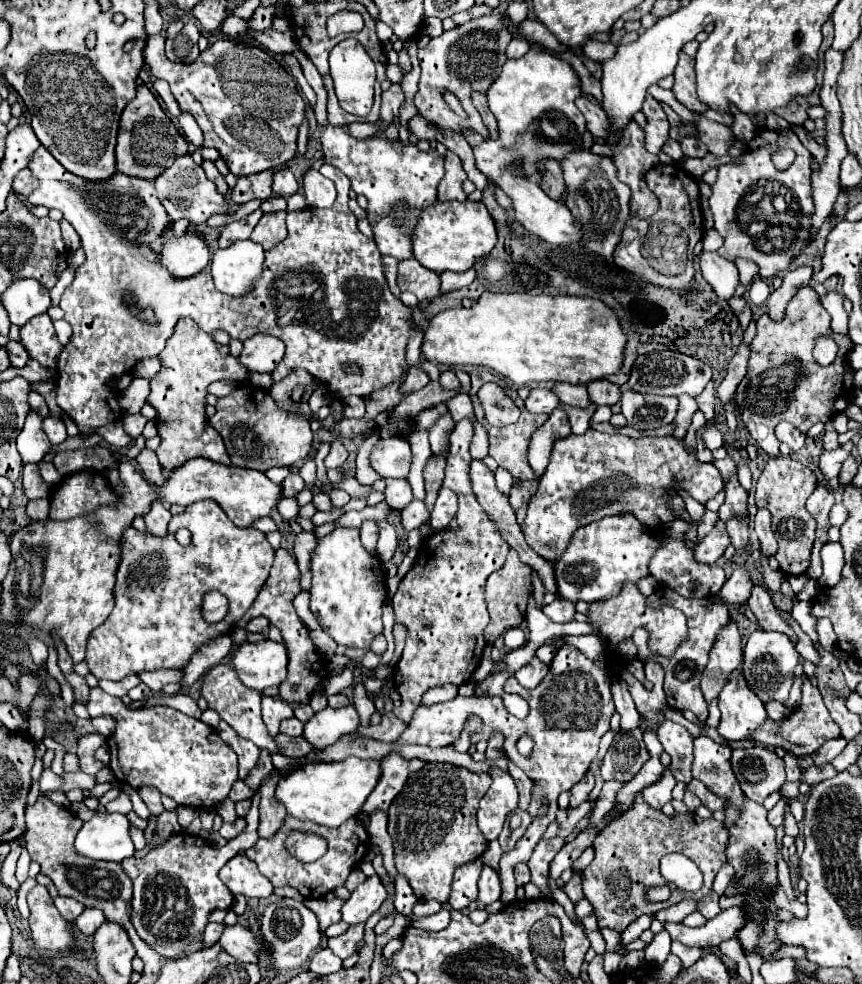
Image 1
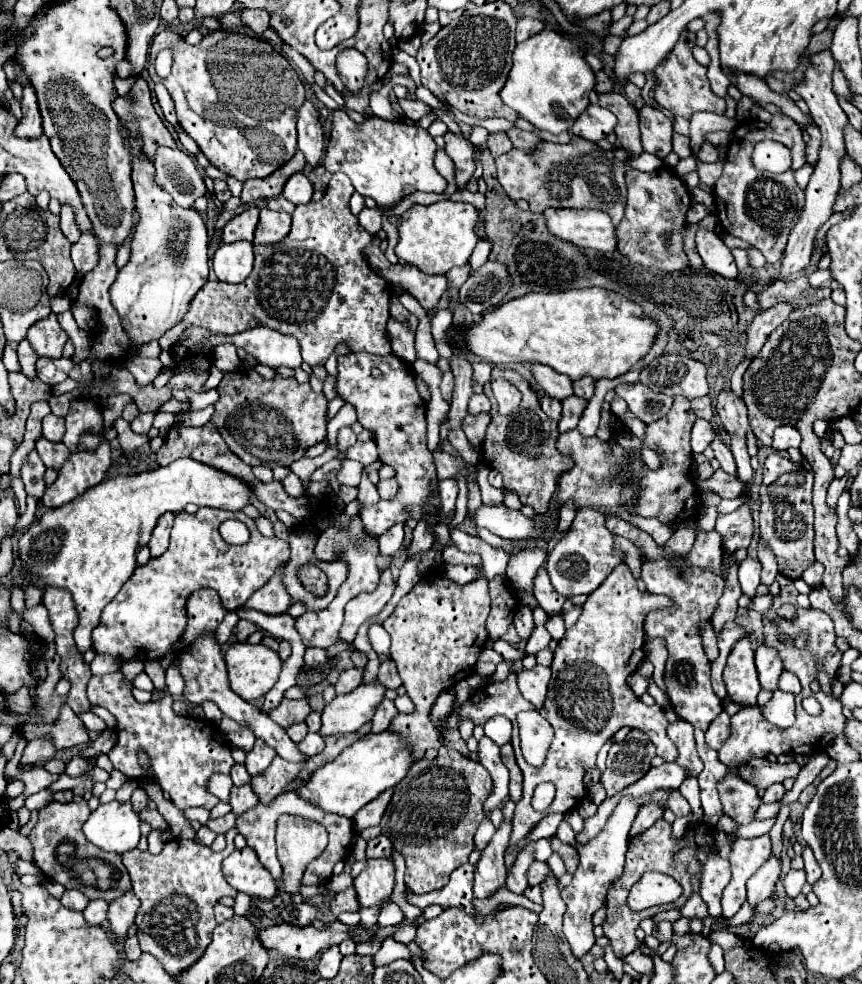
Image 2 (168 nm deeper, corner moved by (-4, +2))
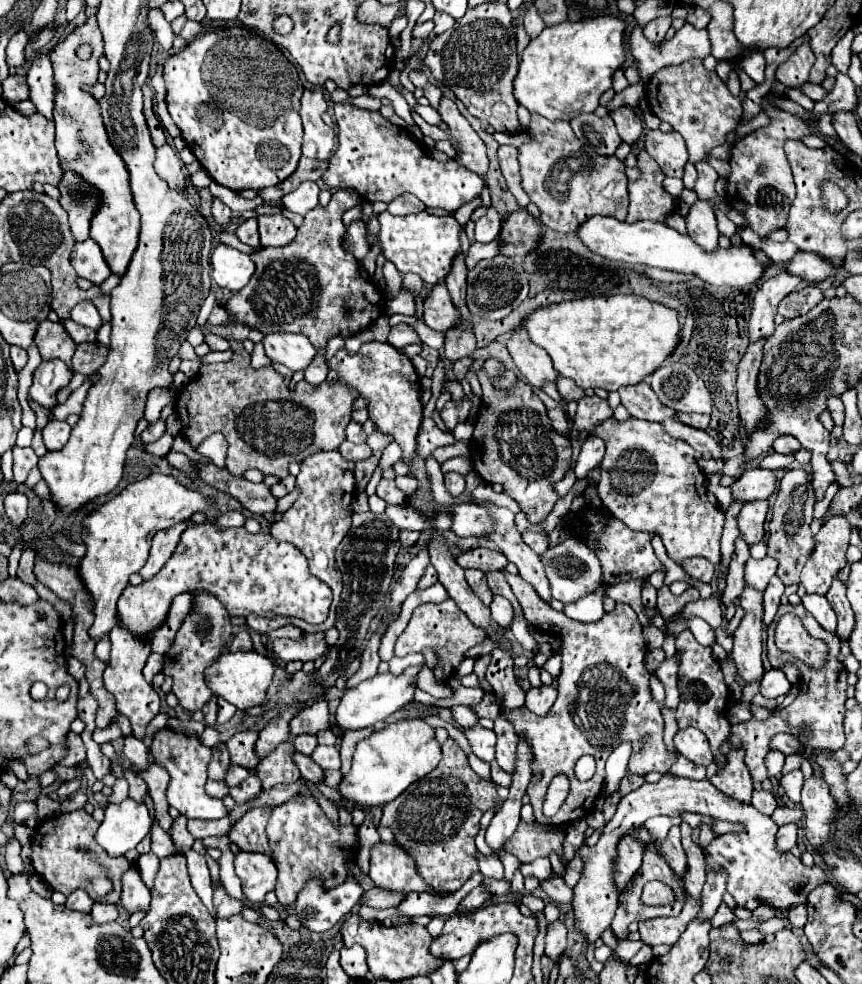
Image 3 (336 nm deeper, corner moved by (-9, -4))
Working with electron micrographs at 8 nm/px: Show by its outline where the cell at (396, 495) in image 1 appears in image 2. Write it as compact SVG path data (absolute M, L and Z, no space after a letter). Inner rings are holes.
M391 478L391 480L379 480L377 484L377 492L381 496L381 500L389 500L397 494L397 480Z

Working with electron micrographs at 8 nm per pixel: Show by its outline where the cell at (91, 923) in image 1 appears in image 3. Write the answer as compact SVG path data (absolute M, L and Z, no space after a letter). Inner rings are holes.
M94 904L90 916L94 918L96 924L106 924L114 922L118 918L118 908L114 904Z

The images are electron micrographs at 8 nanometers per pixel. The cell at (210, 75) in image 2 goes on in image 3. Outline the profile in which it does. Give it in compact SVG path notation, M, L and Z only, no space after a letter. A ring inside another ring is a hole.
M234 26L196 36L182 52L164 62L166 104L172 120L212 180L234 192L276 186L296 170L300 160L302 120L298 110L304 88L296 66L278 48L266 46L276 44L246 28Z

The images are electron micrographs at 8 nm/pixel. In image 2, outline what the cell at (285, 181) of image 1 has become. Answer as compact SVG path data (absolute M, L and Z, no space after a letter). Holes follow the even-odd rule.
M303 172L293 174L287 180L285 188L283 188L283 198L287 198L289 202L293 202L295 206L307 204L311 200L311 196L313 196L313 186L311 186L309 178Z

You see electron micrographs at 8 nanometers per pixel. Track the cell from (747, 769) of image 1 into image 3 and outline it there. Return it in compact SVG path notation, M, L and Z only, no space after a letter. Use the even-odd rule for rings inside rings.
M794 770L790 774L784 774L780 778L780 786L784 788L786 796L792 800L792 802L800 802L800 792L802 792L802 782L804 782L804 776L800 770Z

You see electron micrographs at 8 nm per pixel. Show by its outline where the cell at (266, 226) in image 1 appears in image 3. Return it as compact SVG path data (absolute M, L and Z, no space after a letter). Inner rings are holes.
M282 214L258 216L262 246L286 246L296 236L296 226Z

